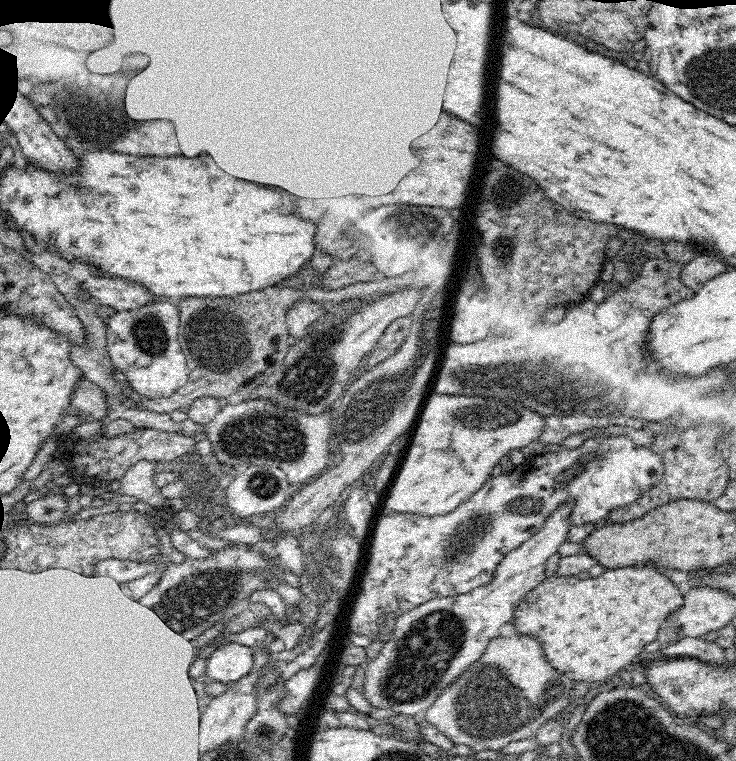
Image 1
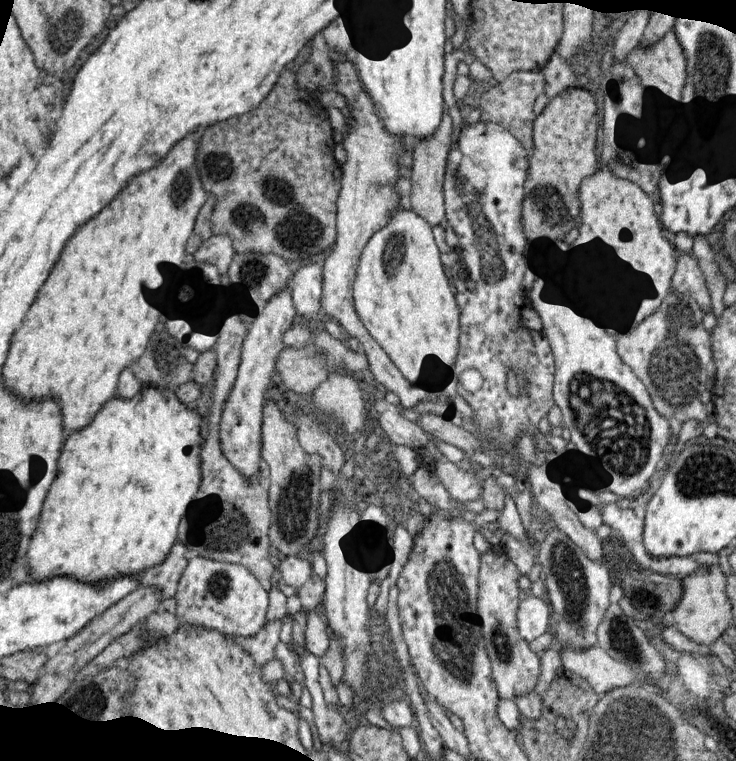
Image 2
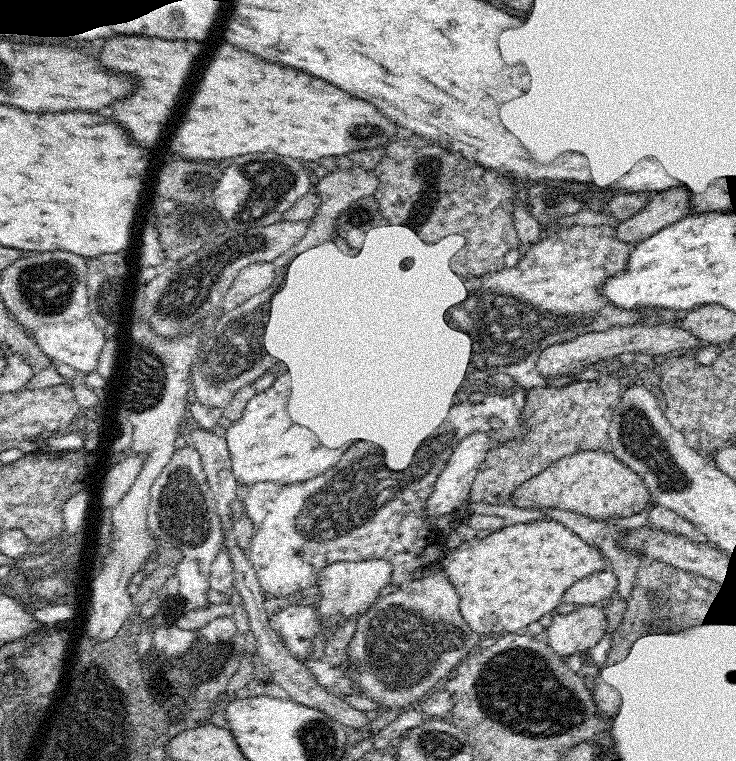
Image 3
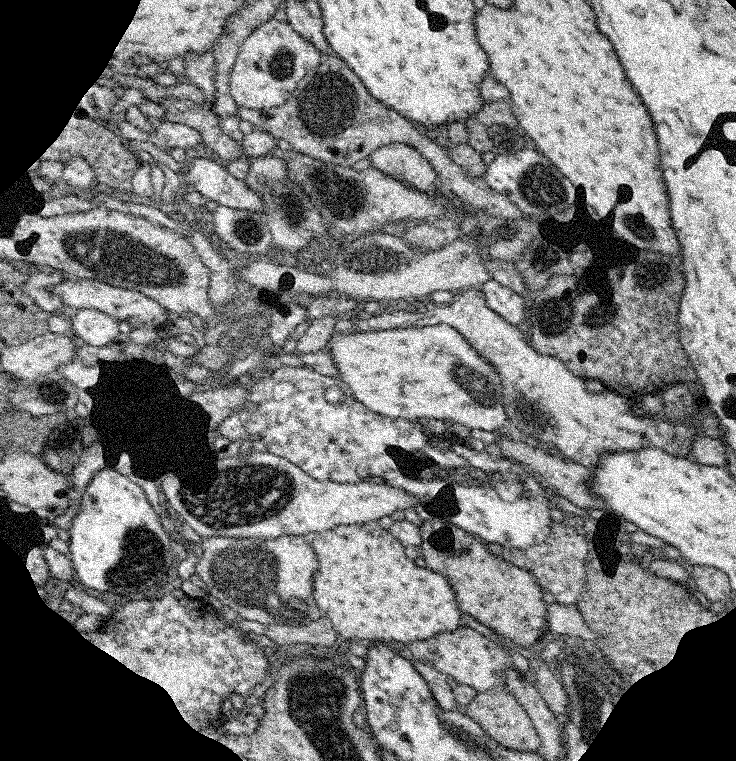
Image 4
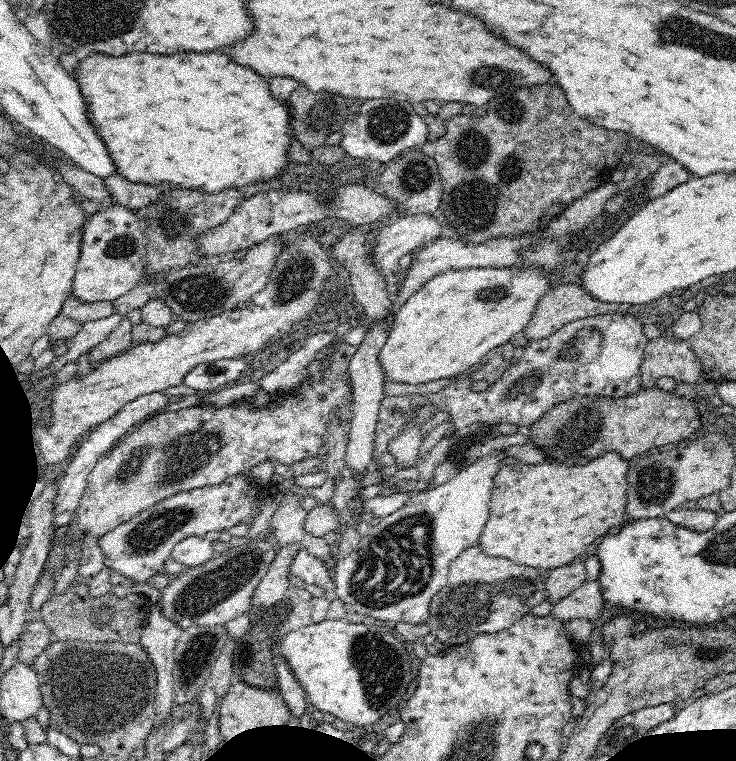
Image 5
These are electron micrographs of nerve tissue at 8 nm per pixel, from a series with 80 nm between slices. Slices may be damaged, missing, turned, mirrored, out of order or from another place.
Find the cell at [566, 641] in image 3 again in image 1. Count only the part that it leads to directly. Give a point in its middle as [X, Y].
[709, 652]

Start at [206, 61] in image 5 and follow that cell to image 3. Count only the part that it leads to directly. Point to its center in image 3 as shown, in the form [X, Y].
[37, 183]

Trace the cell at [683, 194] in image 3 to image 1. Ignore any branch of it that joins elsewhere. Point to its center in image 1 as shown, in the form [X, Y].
[703, 268]

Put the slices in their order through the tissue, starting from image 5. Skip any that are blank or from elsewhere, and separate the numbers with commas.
5, 2, 4, 1, 3

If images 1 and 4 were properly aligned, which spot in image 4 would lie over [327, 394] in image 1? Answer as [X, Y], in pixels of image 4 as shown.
[357, 218]

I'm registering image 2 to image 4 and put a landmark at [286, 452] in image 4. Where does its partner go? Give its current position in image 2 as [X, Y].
[544, 395]

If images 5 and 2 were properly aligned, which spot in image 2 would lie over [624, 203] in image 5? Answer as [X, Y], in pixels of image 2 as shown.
[351, 93]

